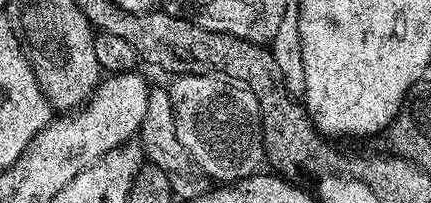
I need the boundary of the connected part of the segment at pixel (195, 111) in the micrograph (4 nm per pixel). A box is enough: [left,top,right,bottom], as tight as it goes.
[168,72,263,184]

